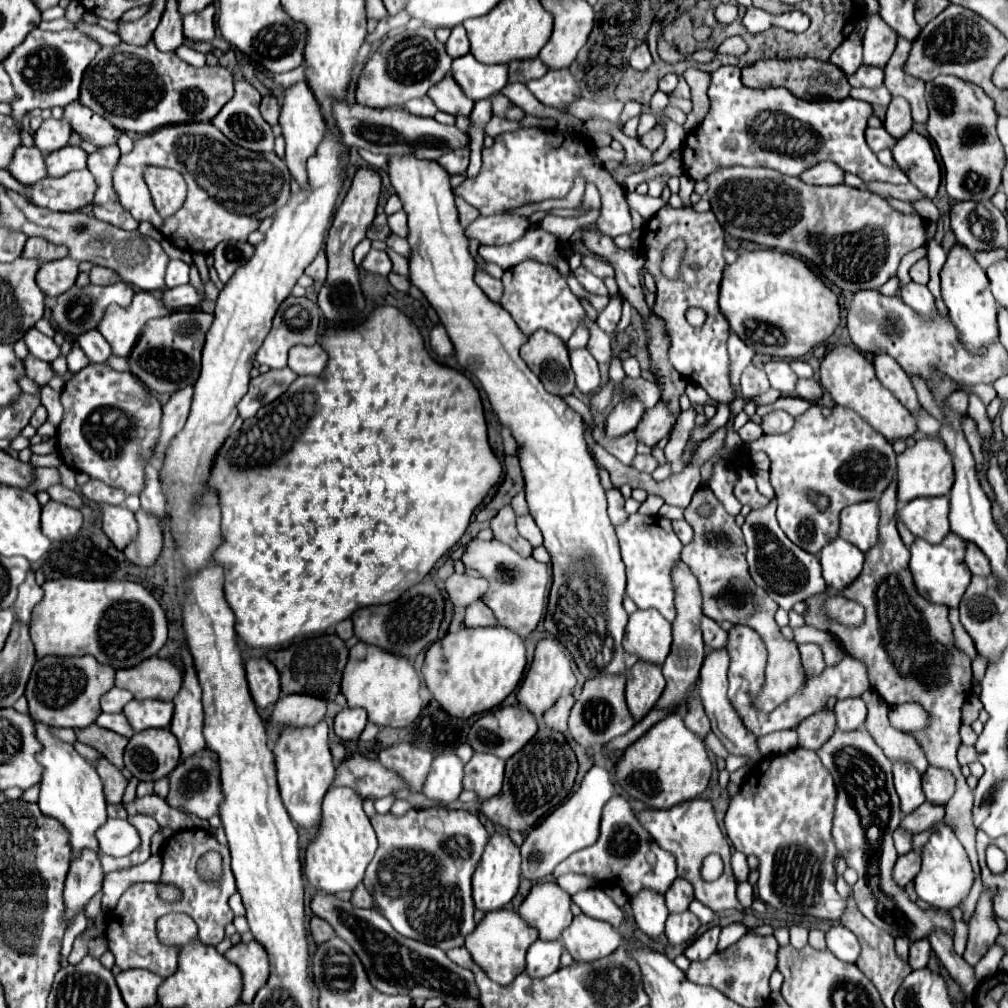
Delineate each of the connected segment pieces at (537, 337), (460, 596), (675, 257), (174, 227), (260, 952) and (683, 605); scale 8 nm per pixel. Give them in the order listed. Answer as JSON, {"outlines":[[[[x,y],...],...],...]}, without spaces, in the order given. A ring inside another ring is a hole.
{"outlines":[[[[535,330],[527,344],[521,346],[521,358],[551,394],[565,396],[573,392],[575,376],[569,364],[567,346],[561,338],[547,330]]],[[[451,574],[445,582],[447,594],[451,598],[451,602],[457,606],[467,606],[473,600],[479,600],[481,594],[485,594],[487,588],[487,580],[485,578],[473,578],[467,574]]],[[[673,240],[661,260],[661,272],[669,280],[677,280],[681,276],[681,264],[683,264],[683,254],[685,254],[685,240]]],[[[175,124],[175,126],[159,128],[157,132],[151,132],[147,136],[141,136],[135,140],[133,150],[119,158],[115,172],[113,172],[113,188],[121,200],[121,206],[137,222],[143,222],[143,220],[151,222],[177,248],[187,248],[189,252],[201,250],[205,254],[209,254],[223,240],[247,240],[247,236],[253,230],[257,230],[259,222],[263,220],[263,210],[267,218],[277,208],[287,204],[289,180],[291,180],[289,168],[275,152],[251,152],[241,146],[235,146],[213,124]],[[145,166],[165,166],[165,168],[179,170],[183,174],[187,182],[187,198],[173,216],[161,218],[157,214],[153,198],[141,176]]],[[[249,940],[249,942],[239,942],[239,944],[231,946],[225,952],[225,956],[229,956],[229,960],[233,964],[237,964],[239,970],[243,972],[241,1002],[251,1004],[253,996],[257,994],[257,990],[265,984],[265,980],[269,976],[267,950],[257,940]]],[[[681,562],[673,570],[673,582],[675,582],[675,592],[677,592],[677,598],[675,598],[677,618],[673,622],[673,646],[663,664],[663,676],[667,680],[667,686],[657,702],[659,710],[681,708],[685,704],[687,692],[695,686],[695,682],[699,678],[699,670],[705,660],[705,644],[703,644],[703,636],[701,636],[701,628],[699,628],[699,620],[701,620],[703,612],[701,612],[701,592],[699,592],[697,578]]]]}

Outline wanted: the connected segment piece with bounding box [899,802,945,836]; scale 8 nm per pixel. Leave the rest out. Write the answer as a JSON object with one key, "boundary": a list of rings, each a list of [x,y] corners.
{"boundary":[[[923,802],[917,810],[913,810],[911,814],[903,816],[901,820],[901,828],[909,834],[919,834],[923,830],[929,830],[937,820],[943,820],[945,816],[945,808],[943,806],[933,806],[929,802]]]}

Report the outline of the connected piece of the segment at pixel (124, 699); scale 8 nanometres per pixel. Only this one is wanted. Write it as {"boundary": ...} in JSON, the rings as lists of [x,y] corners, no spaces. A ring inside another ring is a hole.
{"boundary":[[[113,686],[107,694],[101,696],[101,710],[103,710],[103,712],[121,712],[123,706],[125,706],[129,700],[133,700],[133,694],[131,694],[131,692]]]}

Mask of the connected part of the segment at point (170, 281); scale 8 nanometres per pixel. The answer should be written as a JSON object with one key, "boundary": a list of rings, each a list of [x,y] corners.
{"boundary":[[[171,260],[169,266],[167,266],[165,282],[167,282],[167,288],[187,284],[189,282],[189,266],[183,260]]]}

